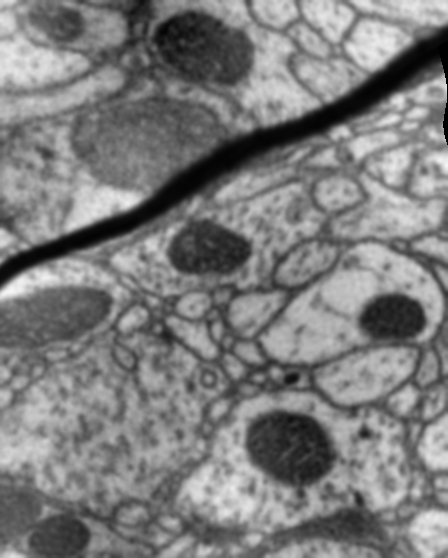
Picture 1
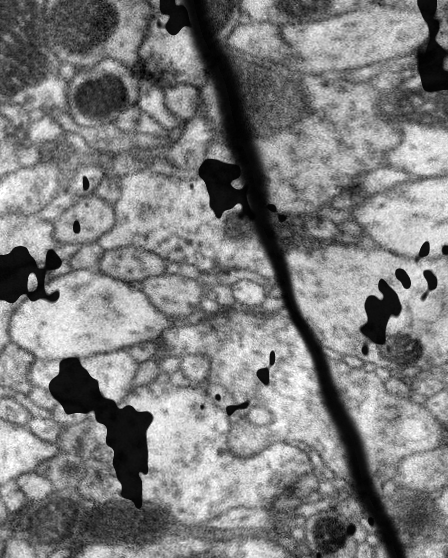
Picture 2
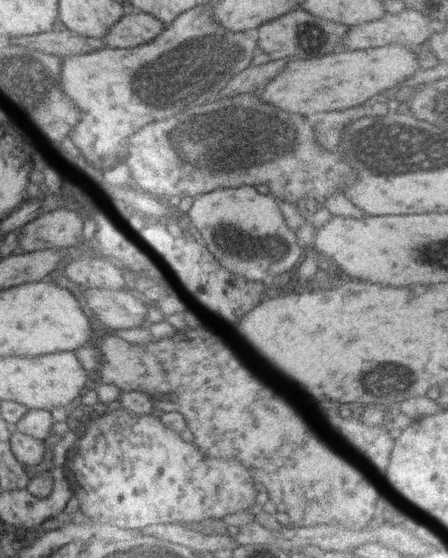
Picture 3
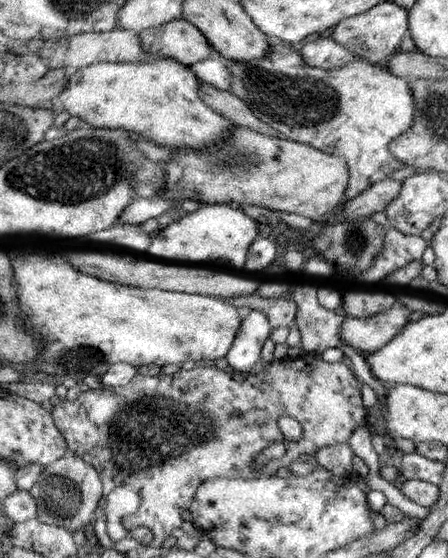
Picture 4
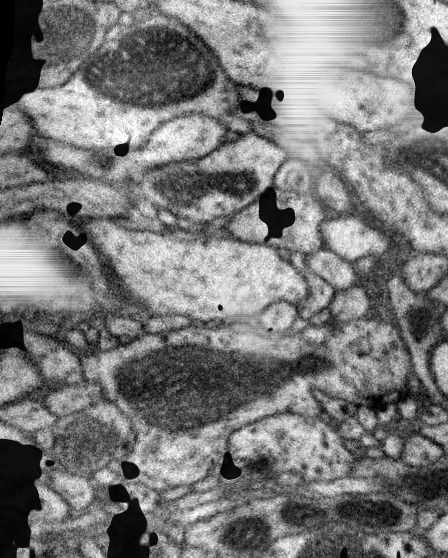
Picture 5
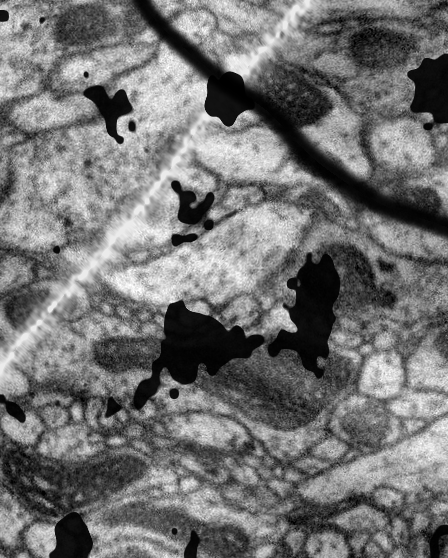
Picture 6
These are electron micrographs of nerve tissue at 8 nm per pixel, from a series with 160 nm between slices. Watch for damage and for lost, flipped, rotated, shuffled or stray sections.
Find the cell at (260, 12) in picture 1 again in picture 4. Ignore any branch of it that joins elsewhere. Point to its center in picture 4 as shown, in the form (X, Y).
(322, 53)

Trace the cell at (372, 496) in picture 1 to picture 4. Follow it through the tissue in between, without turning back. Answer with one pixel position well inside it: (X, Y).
(304, 519)

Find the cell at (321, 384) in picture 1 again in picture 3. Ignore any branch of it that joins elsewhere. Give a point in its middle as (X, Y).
(42, 383)

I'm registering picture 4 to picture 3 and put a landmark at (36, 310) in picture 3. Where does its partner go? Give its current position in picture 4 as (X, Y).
(408, 349)

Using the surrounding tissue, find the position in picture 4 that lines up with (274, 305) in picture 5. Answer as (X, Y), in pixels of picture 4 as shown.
(244, 349)

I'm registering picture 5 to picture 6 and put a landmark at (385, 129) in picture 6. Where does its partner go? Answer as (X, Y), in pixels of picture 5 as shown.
(60, 98)

